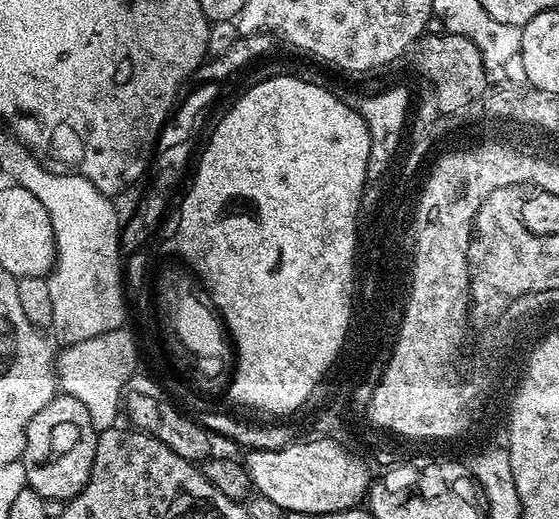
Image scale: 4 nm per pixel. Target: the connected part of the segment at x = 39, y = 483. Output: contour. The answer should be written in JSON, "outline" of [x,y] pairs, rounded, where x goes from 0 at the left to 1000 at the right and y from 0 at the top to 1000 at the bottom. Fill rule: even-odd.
{"outline":[[[100,761],[86,776],[86,784],[79,784],[79,792],[68,792],[64,800],[57,803],[57,815],[50,815],[47,825],[47,859],[39,871],[36,882],[43,908],[47,909],[47,933],[52,940],[57,940],[68,948],[70,954],[82,960],[84,967],[116,969],[127,965],[127,961],[145,946],[148,938],[157,931],[157,923],[165,915],[165,892],[172,884],[172,854],[175,852],[177,832],[168,827],[165,807],[159,805],[157,784],[150,780],[143,771],[120,761]]]}

